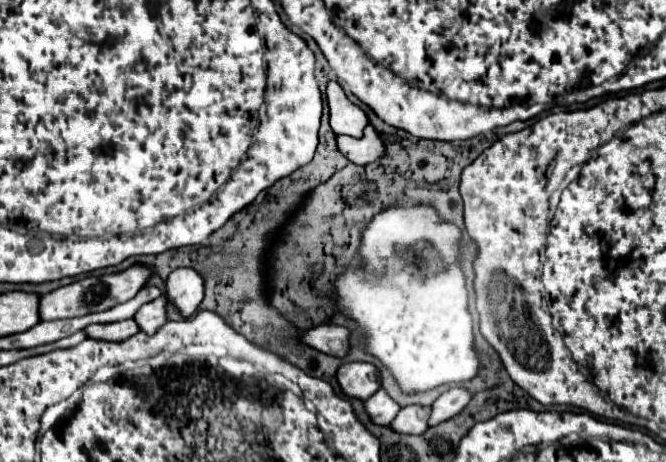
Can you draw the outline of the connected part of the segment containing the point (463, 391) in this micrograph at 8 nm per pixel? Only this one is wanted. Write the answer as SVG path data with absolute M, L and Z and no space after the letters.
M450 388L444 394L440 394L440 398L432 404L432 414L430 414L430 426L436 426L452 416L456 416L468 402L470 402L472 394L468 388Z

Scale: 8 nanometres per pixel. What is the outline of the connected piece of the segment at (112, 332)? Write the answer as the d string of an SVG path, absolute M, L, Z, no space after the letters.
M134 318L122 320L122 322L110 322L110 324L90 324L86 328L86 334L96 340L112 340L122 342L138 332L138 322Z

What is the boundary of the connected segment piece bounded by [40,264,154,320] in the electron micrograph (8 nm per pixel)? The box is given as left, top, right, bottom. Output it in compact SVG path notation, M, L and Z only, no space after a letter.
M134 264L128 270L112 272L104 276L88 276L82 280L76 280L72 284L66 284L50 294L46 294L40 302L40 316L42 320L56 320L56 318L76 318L92 312L102 312L108 308L114 308L130 298L148 282L148 278L154 274L154 270L146 264Z

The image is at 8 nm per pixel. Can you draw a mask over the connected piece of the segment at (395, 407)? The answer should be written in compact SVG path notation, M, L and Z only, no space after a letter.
M378 390L374 396L366 400L366 412L372 416L376 424L390 424L394 416L400 412L400 404L390 398L386 390Z

